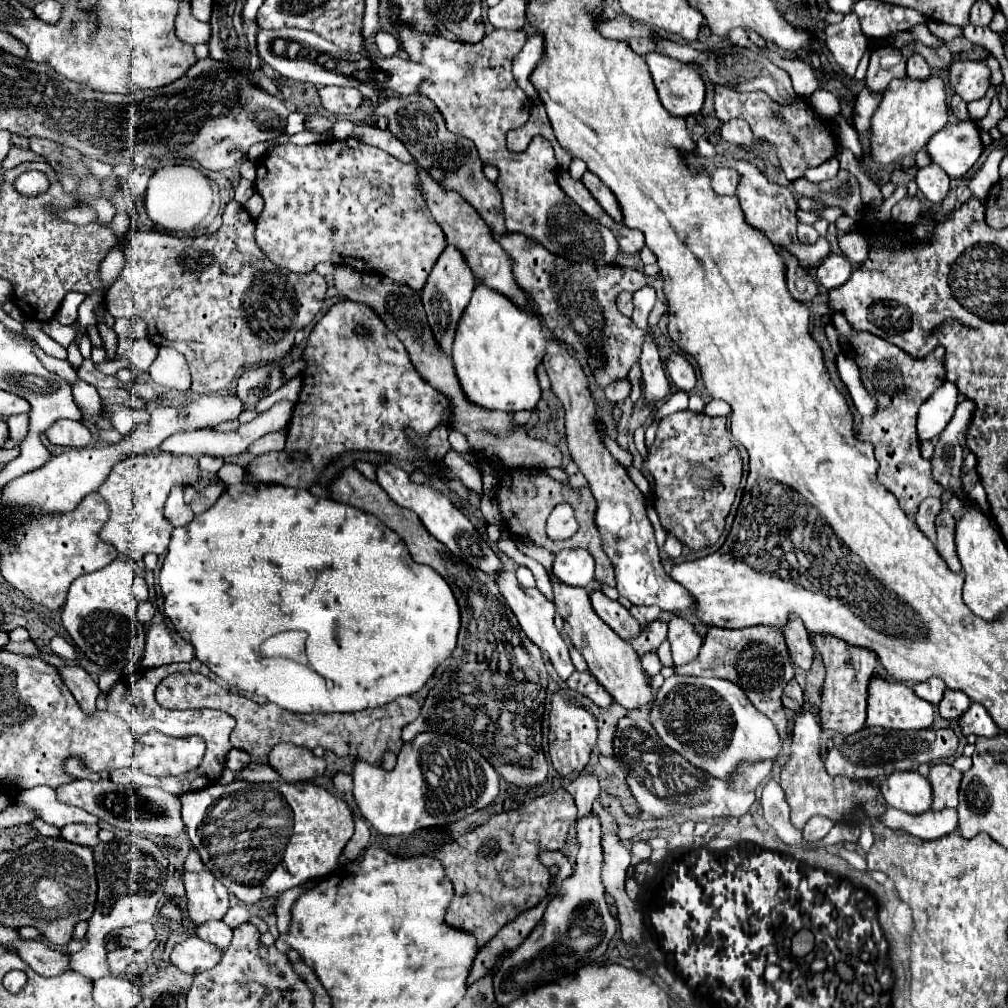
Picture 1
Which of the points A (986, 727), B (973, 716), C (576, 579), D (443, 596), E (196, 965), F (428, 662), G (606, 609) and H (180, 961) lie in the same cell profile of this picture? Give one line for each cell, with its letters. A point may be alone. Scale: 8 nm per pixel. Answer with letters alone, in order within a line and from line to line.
A B
C
D F
E H
G

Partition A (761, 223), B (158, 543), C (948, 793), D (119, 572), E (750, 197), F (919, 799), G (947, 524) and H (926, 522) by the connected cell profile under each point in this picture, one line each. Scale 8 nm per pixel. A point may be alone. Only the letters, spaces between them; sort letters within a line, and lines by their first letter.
A E
B
C
D
F
G
H

